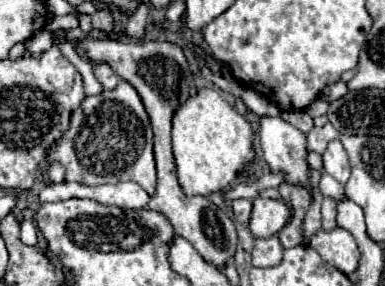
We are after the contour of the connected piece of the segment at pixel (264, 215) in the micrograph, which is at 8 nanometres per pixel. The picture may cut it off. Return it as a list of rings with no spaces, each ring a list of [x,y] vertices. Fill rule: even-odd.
[[[254,198],[250,214],[250,232],[254,238],[270,238],[280,232],[290,220],[290,210],[280,200]]]

